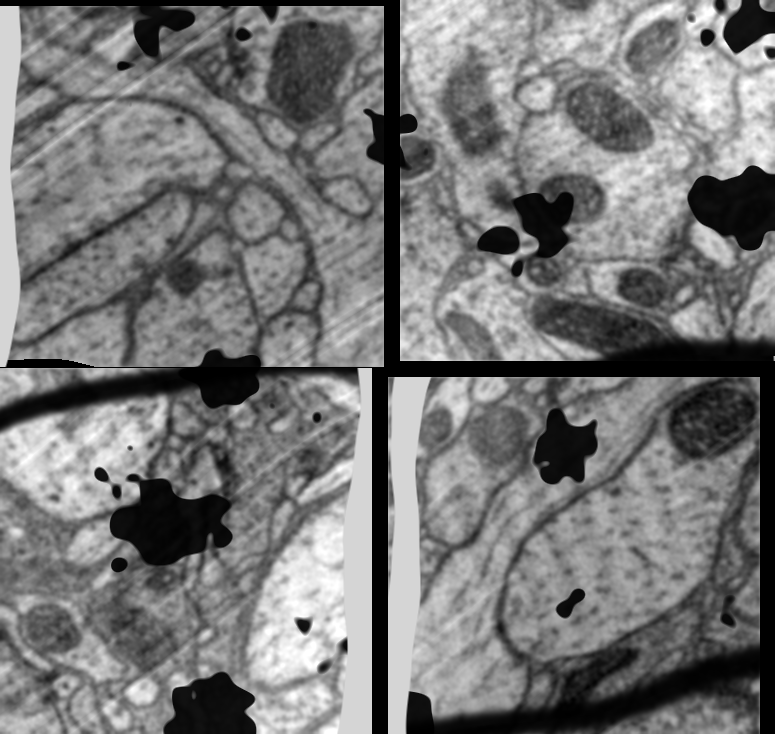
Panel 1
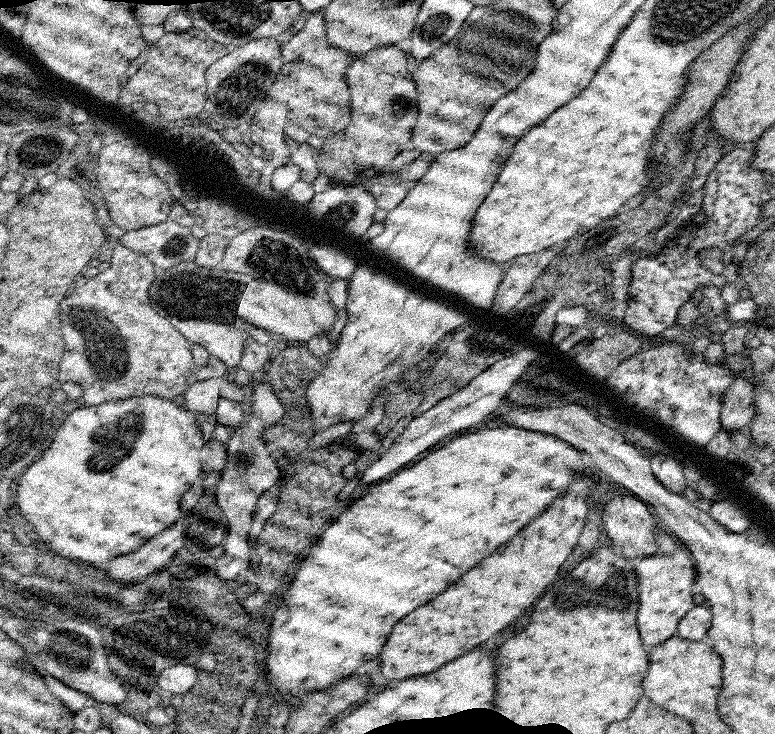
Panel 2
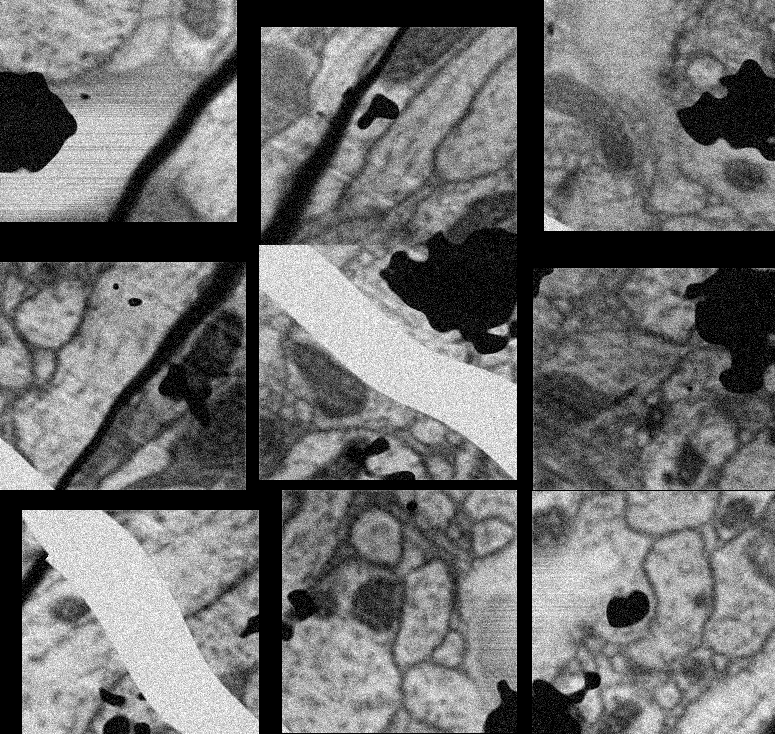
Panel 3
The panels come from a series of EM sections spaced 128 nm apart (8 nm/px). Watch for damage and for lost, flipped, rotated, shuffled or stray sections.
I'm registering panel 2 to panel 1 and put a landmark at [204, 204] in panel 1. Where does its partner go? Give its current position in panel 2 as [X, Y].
[595, 529]

